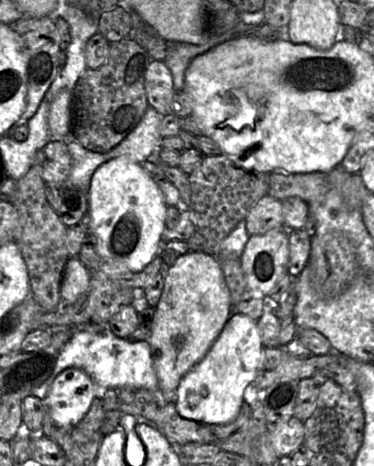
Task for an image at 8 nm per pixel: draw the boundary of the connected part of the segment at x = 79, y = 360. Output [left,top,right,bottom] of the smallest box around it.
[30,330,159,400]

